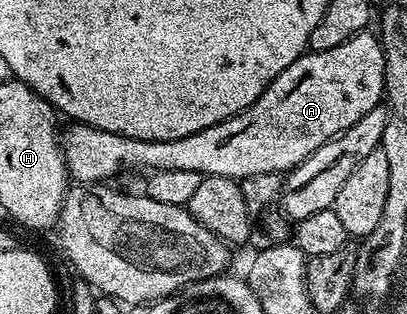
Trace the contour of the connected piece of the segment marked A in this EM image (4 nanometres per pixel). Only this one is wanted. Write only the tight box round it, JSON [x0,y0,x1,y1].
[61,30,385,185]

